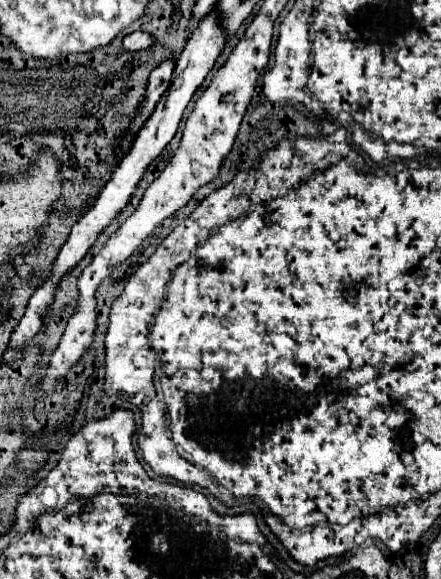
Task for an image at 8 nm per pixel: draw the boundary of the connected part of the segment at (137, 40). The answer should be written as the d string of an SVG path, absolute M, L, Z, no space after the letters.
M132 32L132 34L126 34L126 36L122 38L122 48L124 48L124 50L144 50L144 48L148 48L152 42L154 42L154 38L148 36L146 32Z

